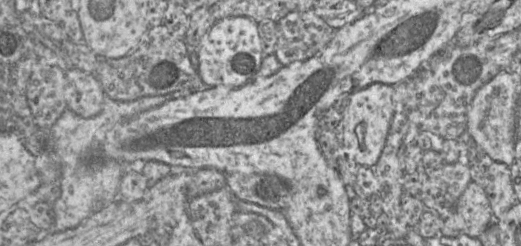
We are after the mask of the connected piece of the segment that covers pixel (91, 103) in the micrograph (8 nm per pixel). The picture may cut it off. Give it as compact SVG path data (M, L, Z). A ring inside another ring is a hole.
M75 67L65 76L67 108L83 118L99 114L106 95L96 76Z

